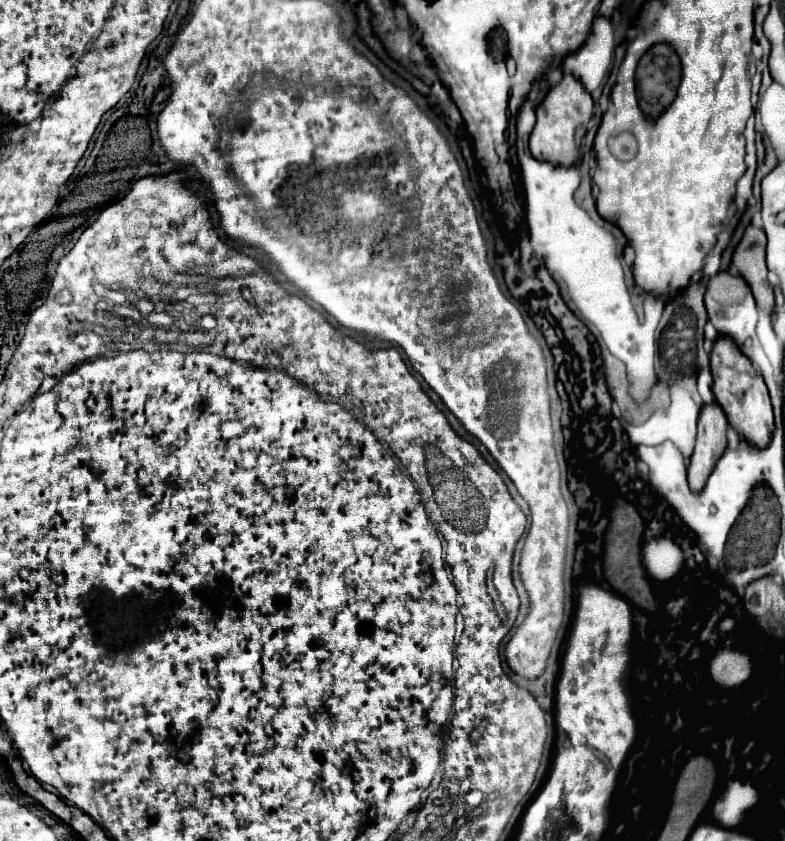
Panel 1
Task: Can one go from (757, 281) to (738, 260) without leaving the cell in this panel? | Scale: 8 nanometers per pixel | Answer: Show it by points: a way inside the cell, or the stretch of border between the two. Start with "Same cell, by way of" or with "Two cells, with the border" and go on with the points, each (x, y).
Same cell, by way of (751, 268)

